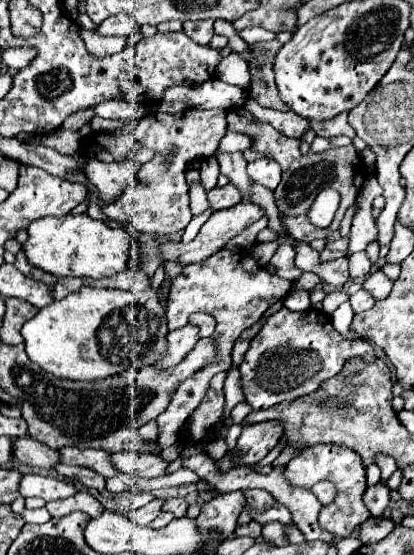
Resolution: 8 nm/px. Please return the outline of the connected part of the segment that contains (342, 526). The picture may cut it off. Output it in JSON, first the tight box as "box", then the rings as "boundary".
{"box":[285,443,371,539],"boundary":[[[325,443],[325,445],[313,445],[305,449],[299,457],[287,463],[285,477],[293,487],[311,489],[317,481],[331,481],[337,487],[337,497],[333,499],[331,505],[321,509],[321,517],[319,517],[319,525],[329,533],[333,533],[335,537],[341,537],[341,539],[349,537],[355,531],[355,527],[359,527],[371,515],[363,503],[367,485],[365,485],[365,467],[361,463],[361,457],[343,445]]]}

